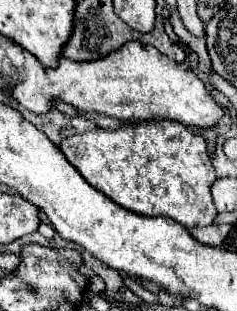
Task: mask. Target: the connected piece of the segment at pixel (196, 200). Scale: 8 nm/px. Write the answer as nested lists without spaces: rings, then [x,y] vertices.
[[[152,120],[152,122],[126,122],[118,130],[94,128],[62,140],[60,150],[66,156],[66,160],[84,176],[88,184],[92,184],[96,190],[104,192],[110,200],[114,200],[116,204],[130,212],[146,216],[168,216],[186,228],[192,228],[196,224],[208,226],[214,222],[218,214],[210,194],[210,186],[216,180],[216,172],[208,154],[206,140],[190,132],[184,124],[178,124],[174,120],[160,122]]]

